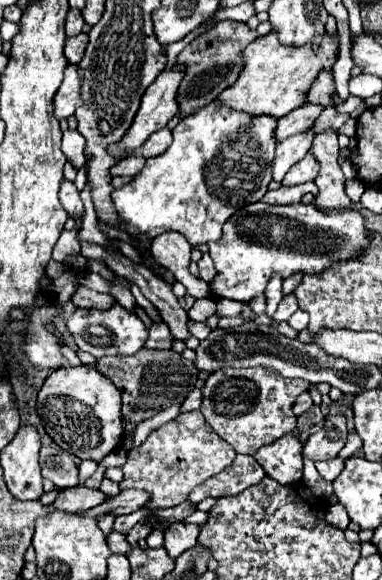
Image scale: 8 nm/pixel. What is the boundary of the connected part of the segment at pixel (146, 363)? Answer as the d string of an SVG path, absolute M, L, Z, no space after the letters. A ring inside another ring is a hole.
M140 348L140 352L136 352L132 356L104 356L104 358L98 358L94 366L102 374L106 374L112 380L112 384L122 392L122 420L124 422L132 422L132 424L148 420L148 418L156 416L158 412L162 412L164 408L168 408L172 404L182 404L184 398L188 396L188 392L194 390L196 376L198 376L198 370L194 368L194 364L190 360L184 360L174 350L148 350L148 348Z

